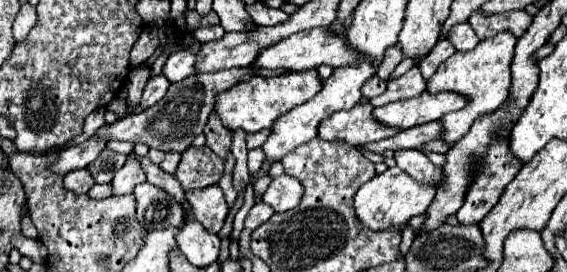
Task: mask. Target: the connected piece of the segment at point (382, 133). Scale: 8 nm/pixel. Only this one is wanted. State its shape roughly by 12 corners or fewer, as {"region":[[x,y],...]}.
{"region":[[360,103],[320,123],[318,137],[358,147],[398,133]]}

